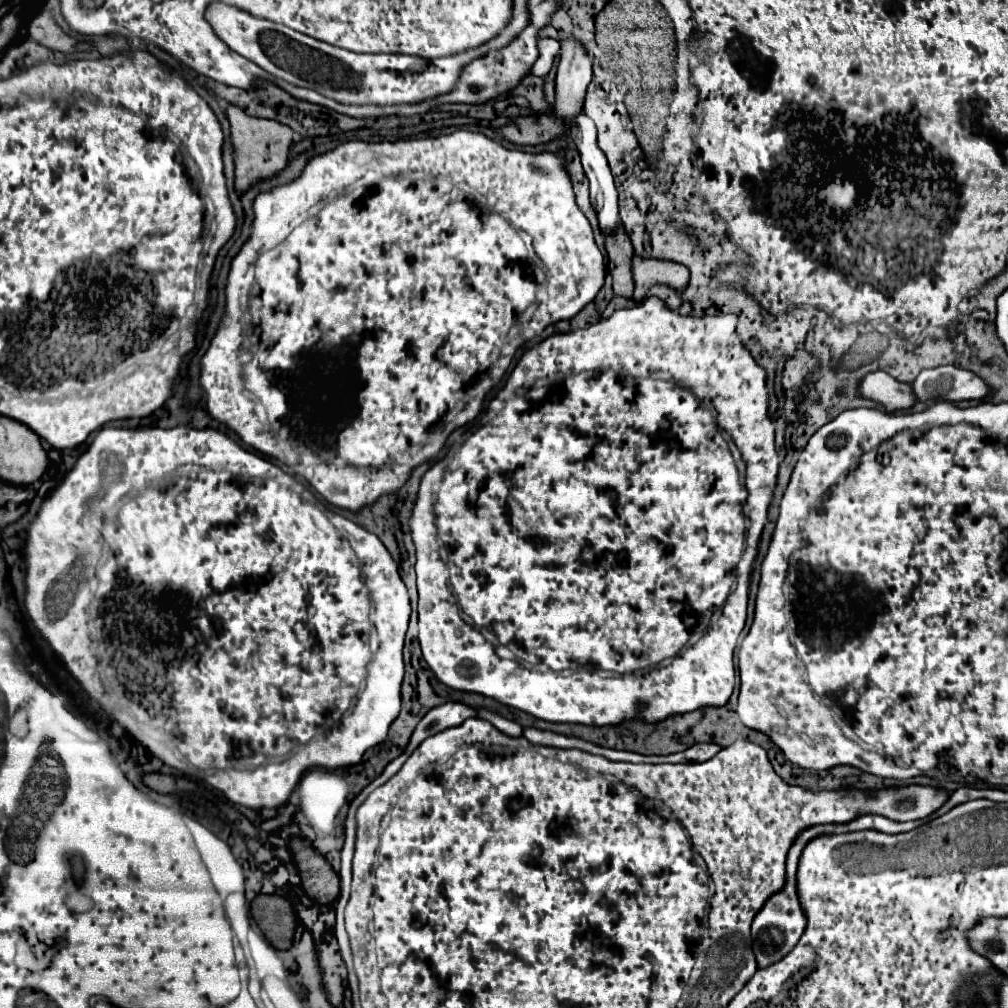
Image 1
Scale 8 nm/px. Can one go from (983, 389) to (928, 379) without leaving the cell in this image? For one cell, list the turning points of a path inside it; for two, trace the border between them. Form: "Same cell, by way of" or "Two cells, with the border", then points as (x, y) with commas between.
Same cell, by way of (955, 395)

